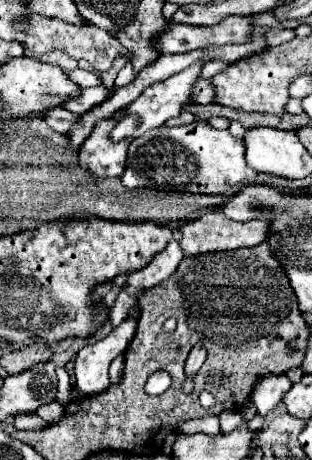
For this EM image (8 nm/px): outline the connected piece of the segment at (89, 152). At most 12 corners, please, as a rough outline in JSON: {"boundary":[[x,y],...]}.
{"boundary":[[115,116],[95,126],[79,152],[93,178],[125,170],[131,140],[111,142]]}

